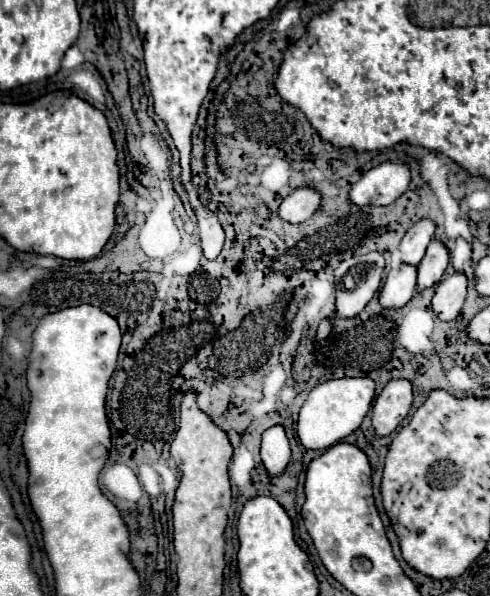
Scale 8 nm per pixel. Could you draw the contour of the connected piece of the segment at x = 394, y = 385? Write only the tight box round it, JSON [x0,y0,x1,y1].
[372,378,412,436]

